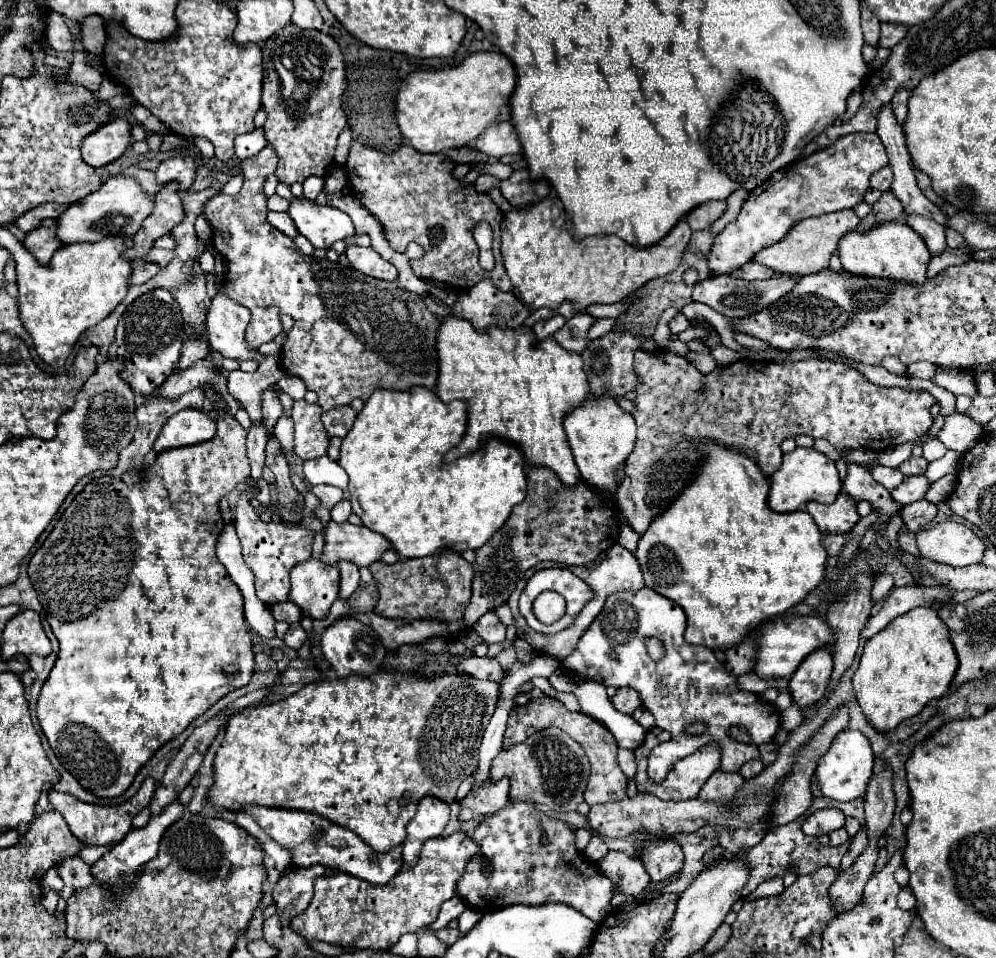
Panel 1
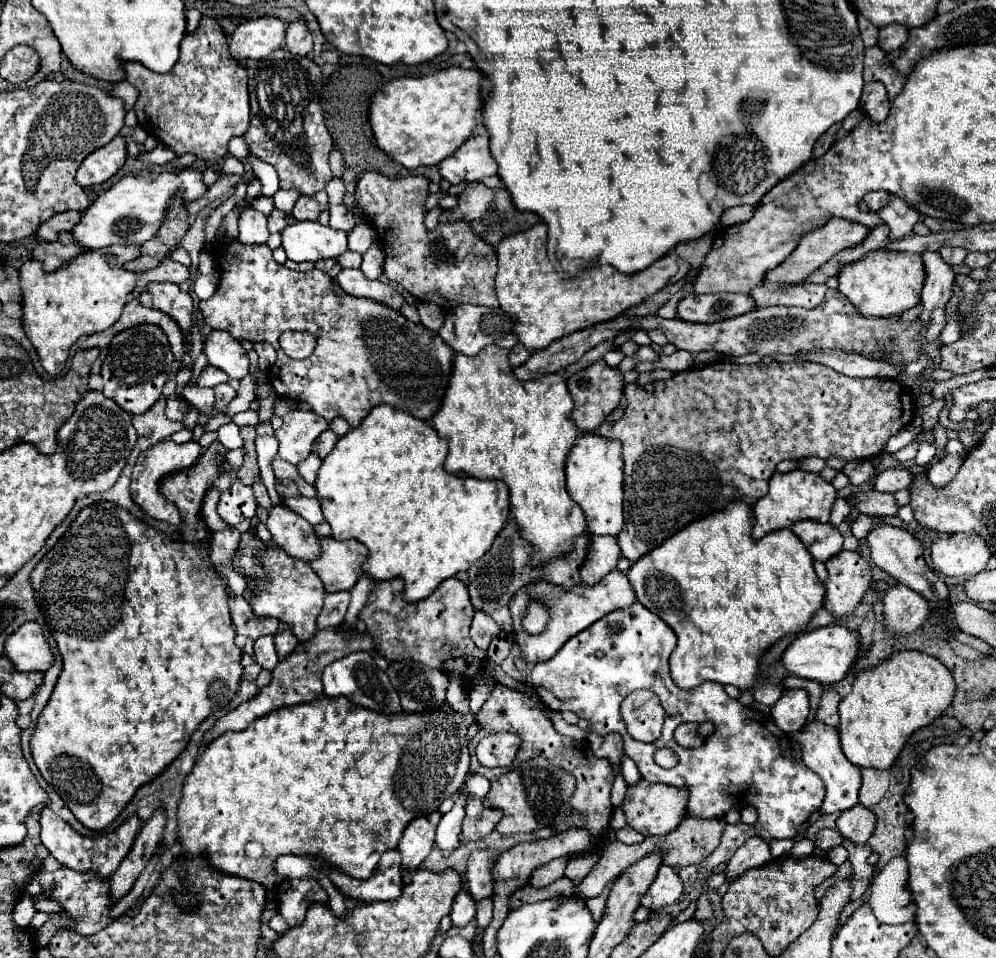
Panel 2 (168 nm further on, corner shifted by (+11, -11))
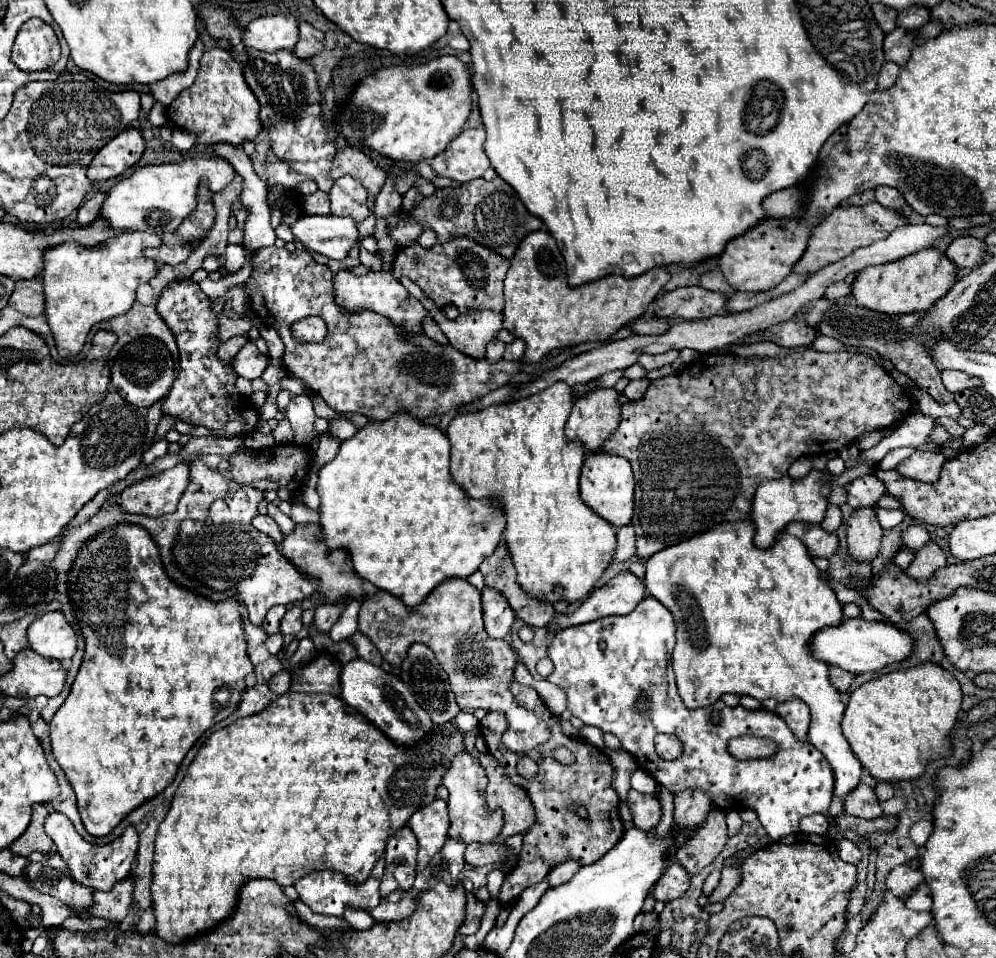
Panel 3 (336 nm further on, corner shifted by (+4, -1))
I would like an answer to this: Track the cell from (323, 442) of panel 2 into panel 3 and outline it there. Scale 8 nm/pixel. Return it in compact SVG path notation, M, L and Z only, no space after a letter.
M322 433L320 437L318 437L318 449L316 449L316 461L314 461L314 465L320 469L320 467L324 467L326 463L330 463L334 457L336 457L336 453L338 453L338 447L340 447L340 441L336 439L336 437L332 437L332 435L328 435L328 433Z

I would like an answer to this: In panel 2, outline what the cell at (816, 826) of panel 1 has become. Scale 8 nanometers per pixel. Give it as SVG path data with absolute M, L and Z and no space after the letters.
M821 829L817 833L817 837L815 837L815 845L821 847L821 849L825 849L825 851L829 851L835 845L841 845L841 841L843 841L841 833L833 831L833 829Z

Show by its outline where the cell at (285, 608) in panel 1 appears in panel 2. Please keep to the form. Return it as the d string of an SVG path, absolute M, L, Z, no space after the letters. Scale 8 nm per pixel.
M237 599L231 603L231 617L239 633L245 633L251 639L259 639L269 633L277 633L279 621L273 617L257 617L243 599Z

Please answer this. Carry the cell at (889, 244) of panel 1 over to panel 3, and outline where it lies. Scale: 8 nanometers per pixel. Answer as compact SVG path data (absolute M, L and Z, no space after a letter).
M924 249L912 255L906 255L900 261L884 263L880 267L868 267L858 273L856 281L852 283L852 295L858 305L880 311L880 313L922 313L928 311L938 299L942 299L952 285L956 283L958 267L938 249Z

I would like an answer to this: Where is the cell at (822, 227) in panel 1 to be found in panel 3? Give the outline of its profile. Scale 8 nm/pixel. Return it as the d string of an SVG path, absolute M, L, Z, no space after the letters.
M868 203L864 207L836 207L818 227L814 227L814 235L808 241L808 249L802 259L794 265L794 273L816 273L822 267L836 263L856 251L858 247L866 247L878 239L886 239L896 227L906 225L908 219L900 215L896 209L886 209L880 203Z

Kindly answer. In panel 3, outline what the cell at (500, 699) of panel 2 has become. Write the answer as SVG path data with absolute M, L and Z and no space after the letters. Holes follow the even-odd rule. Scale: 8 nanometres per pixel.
M514 681L512 693L520 705L528 705L528 709L536 711L548 723L552 737L548 739L548 743L544 743L528 753L528 757L532 757L540 765L538 777L530 781L530 779L522 779L516 773L518 755L514 751L508 751L508 747L504 747L504 743L502 743L502 733L507 728L506 715L503 712L488 711L486 717L480 721L480 733L488 743L488 753L492 753L506 767L506 773L514 785L518 785L518 787L522 785L526 789L526 793L532 799L534 809L536 809L536 823L524 835L524 845L520 851L518 865L506 875L500 895L498 895L500 905L506 905L506 907L514 905L526 887L540 883L552 871L552 867L556 867L568 859L576 859L582 865L594 863L610 847L614 847L618 843L618 839L624 835L624 825L618 815L620 801L618 801L616 791L612 789L614 769L610 765L610 759L596 747L584 743L582 739L568 739L562 733L558 719L554 719L554 715L546 709L546 705L542 703L540 695L536 693L534 687ZM560 745L572 749L572 753L576 757L576 761L572 765L560 765L558 761L552 759L552 749L556 749ZM580 805L586 807L586 811L590 813L590 821L584 821L578 817L576 807L580 807Z

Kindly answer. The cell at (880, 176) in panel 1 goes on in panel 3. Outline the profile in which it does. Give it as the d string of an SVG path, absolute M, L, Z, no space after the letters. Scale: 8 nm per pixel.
M878 187L878 189L876 189L876 201L878 201L882 207L888 207L888 209L906 207L904 197L902 197L900 191L894 189L894 187Z

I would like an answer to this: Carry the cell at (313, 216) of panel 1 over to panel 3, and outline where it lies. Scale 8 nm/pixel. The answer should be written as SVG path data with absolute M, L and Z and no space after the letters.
M304 215L292 225L292 233L310 251L322 253L328 259L342 261L358 243L360 233L356 221L336 215Z

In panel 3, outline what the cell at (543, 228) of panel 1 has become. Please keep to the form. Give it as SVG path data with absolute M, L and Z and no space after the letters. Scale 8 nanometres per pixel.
M544 229L534 231L520 243L504 277L504 329L526 343L526 363L540 363L554 349L574 347L588 341L608 341L620 327L630 325L648 311L668 279L670 275L666 269L654 267L634 279L608 275L580 287L570 287L566 283L564 257L554 237Z

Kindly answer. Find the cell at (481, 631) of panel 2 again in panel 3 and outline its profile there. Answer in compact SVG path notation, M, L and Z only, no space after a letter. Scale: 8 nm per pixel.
M490 587L482 589L482 613L488 635L494 639L506 639L514 623L514 611L508 607L508 601L500 595L500 591Z

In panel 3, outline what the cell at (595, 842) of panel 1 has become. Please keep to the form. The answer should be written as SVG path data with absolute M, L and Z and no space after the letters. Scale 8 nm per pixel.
M566 861L566 863L558 865L558 867L554 867L552 873L548 875L548 883L550 883L550 887L558 887L558 885L570 881L572 875L574 875L578 869L580 869L580 865L578 865L576 861Z

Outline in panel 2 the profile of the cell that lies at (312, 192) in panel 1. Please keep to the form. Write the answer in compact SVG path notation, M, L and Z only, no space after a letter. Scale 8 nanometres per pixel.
M321 191L315 197L299 197L291 215L297 221L317 221L319 213L327 207L327 195Z

